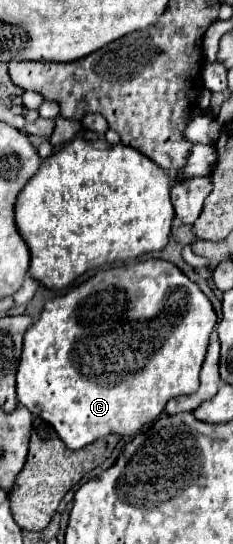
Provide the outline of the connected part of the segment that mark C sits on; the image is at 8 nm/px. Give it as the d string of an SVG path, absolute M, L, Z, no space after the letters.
M147 259L147 261L141 261L141 263L133 263L133 265L119 265L119 267L99 271L89 281L71 289L69 293L47 301L39 321L35 321L29 327L29 331L25 333L25 347L23 347L21 363L19 363L19 369L17 369L17 399L31 413L39 415L43 421L53 425L53 429L57 431L57 435L61 437L61 441L69 449L83 449L85 445L89 445L95 439L105 437L109 433L115 433L115 435L131 435L133 433L135 435L145 423L155 421L161 415L161 411L165 409L165 403L171 397L189 395L189 393L199 389L199 371L201 371L201 365L203 365L203 359L205 359L205 353L207 353L207 345L209 345L209 335L211 335L215 323L217 323L217 315L211 307L211 301L203 295L203 291L197 287L197 283L189 281L169 261Z

